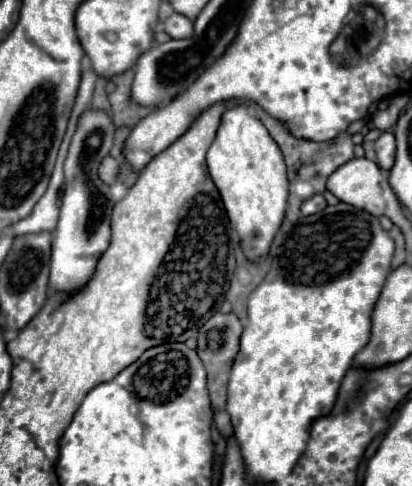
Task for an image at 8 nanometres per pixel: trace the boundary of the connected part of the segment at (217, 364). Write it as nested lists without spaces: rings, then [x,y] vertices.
[[[214,313],[198,333],[198,357],[202,359],[206,373],[208,373],[208,391],[210,391],[210,401],[212,401],[212,413],[214,413],[214,425],[218,433],[228,439],[234,431],[228,411],[226,411],[226,397],[228,397],[228,373],[232,369],[232,361],[240,349],[240,333],[242,333],[242,323],[234,313]]]

